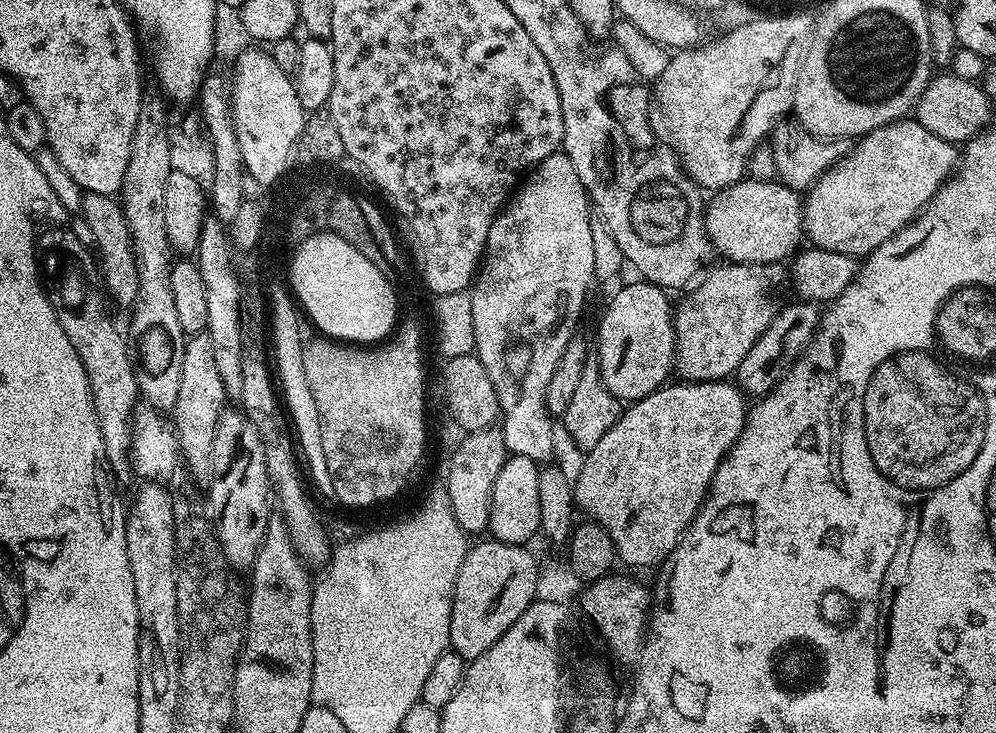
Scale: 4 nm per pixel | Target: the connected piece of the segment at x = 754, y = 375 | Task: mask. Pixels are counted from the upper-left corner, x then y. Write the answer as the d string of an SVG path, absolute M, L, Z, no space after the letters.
M812 302L795 303L785 303L784 307L777 311L770 326L762 334L762 338L758 338L754 346L750 346L746 358L742 358L742 362L736 368L735 383L749 397L763 398L775 390L785 374L792 369L792 365L804 355L804 349L811 344L812 337L816 335L816 329L819 328L822 317L821 309L816 309L819 307Z

